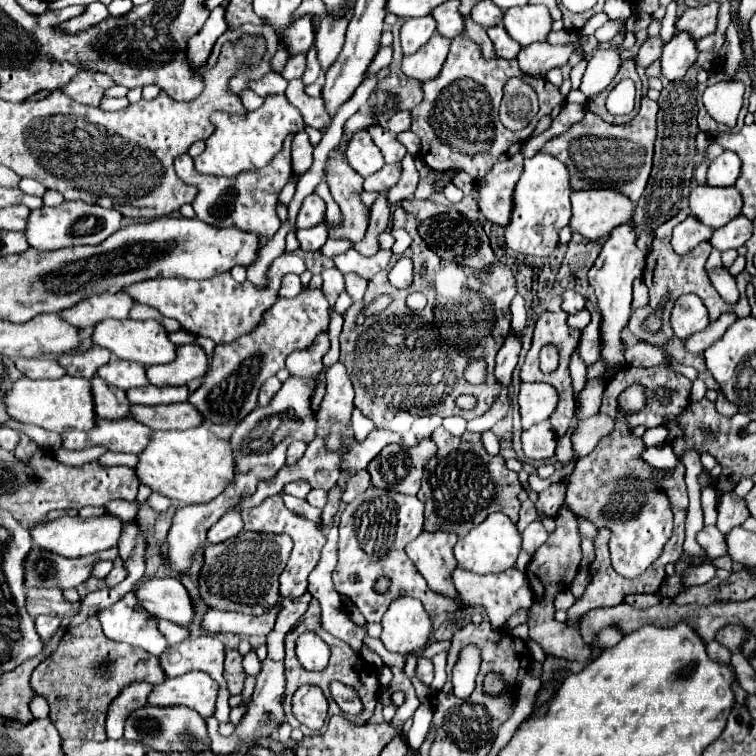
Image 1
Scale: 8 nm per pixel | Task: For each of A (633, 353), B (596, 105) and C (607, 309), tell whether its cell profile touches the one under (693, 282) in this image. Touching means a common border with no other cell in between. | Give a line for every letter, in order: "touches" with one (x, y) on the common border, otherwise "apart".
A: touches (650, 344)
B: apart
C: touches (644, 265)

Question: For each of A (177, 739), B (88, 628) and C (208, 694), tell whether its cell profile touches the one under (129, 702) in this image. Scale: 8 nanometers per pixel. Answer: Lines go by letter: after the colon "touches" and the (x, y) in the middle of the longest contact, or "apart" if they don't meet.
A: touches (127, 716)
B: touches (116, 697)
C: touches (149, 694)

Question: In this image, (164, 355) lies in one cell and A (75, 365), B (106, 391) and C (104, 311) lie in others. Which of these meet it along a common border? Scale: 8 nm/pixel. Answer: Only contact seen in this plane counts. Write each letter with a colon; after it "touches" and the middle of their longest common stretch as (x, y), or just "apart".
A: touches (104, 348)
B: apart
C: touches (110, 318)

